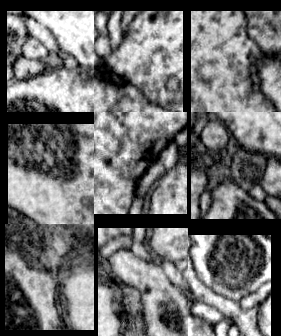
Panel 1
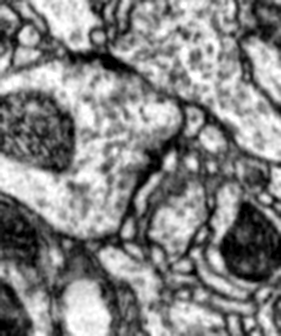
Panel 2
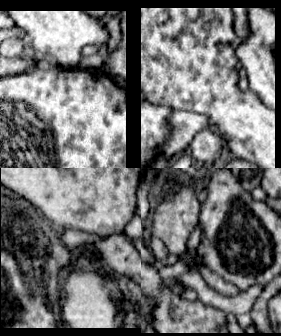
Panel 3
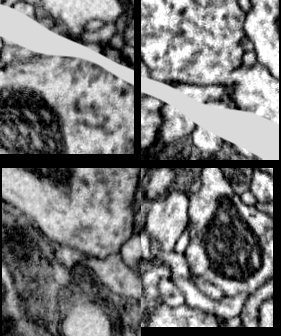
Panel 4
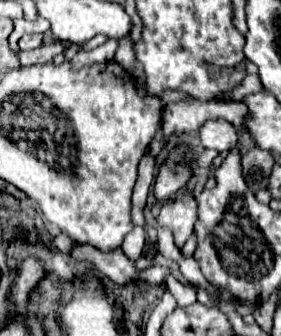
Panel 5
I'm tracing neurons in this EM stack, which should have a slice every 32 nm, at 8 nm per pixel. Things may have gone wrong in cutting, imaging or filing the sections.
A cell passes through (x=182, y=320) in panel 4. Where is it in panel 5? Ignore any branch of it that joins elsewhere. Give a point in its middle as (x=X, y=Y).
(x=198, y=331)

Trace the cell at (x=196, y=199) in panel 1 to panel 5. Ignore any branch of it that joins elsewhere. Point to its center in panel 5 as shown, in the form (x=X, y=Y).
(x=181, y=214)

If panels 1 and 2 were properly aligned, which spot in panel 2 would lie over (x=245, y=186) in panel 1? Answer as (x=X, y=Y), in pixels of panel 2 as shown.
(x=250, y=192)

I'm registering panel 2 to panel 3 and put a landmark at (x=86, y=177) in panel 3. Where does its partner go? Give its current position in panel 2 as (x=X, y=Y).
(x=80, y=184)

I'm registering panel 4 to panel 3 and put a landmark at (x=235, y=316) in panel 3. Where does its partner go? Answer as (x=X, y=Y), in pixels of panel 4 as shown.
(x=223, y=320)

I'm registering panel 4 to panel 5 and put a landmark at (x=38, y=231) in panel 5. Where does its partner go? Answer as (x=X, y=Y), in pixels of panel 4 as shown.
(x=36, y=246)

